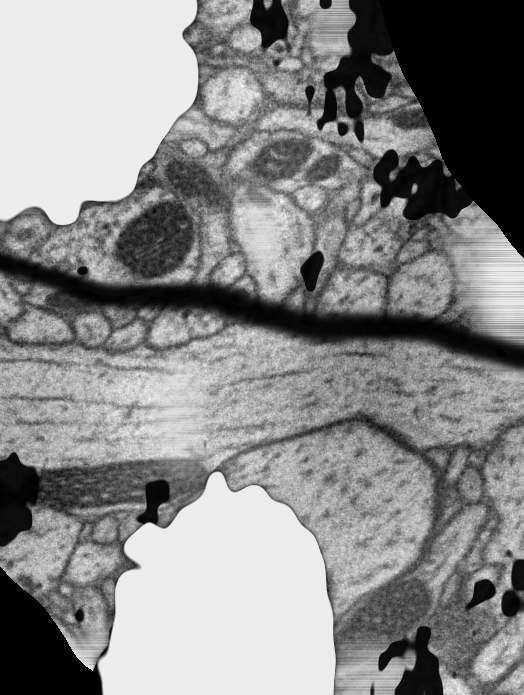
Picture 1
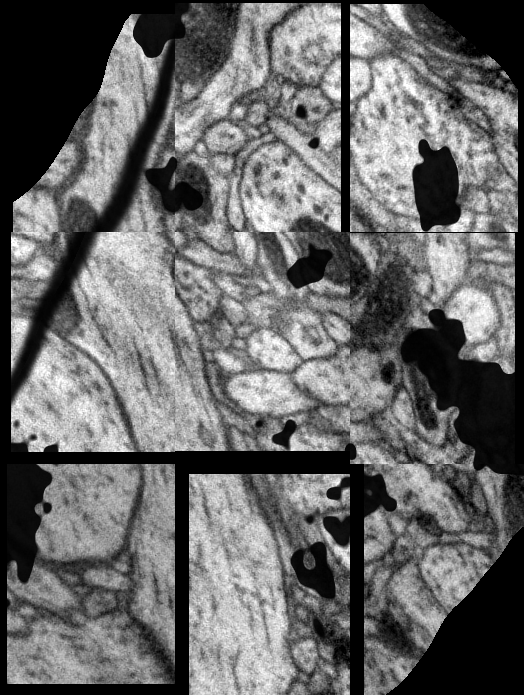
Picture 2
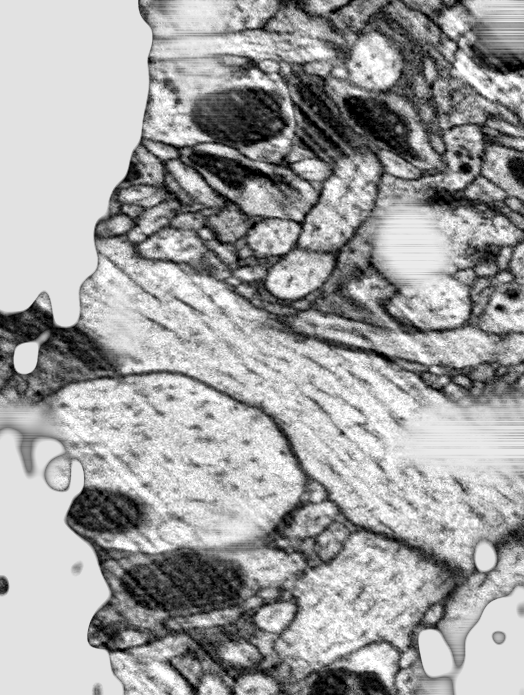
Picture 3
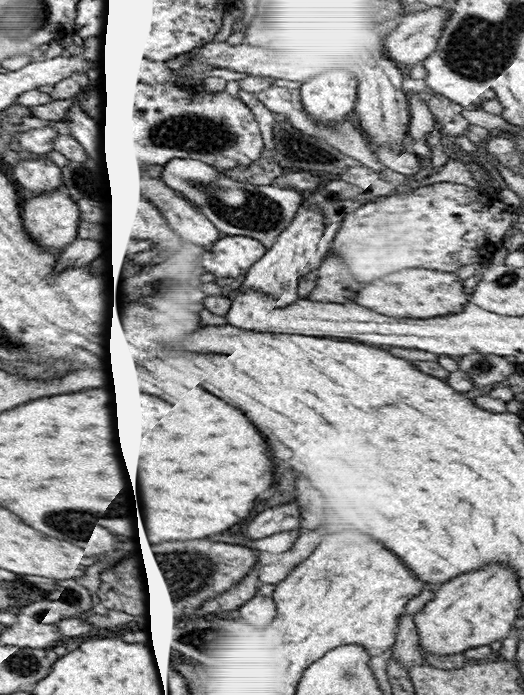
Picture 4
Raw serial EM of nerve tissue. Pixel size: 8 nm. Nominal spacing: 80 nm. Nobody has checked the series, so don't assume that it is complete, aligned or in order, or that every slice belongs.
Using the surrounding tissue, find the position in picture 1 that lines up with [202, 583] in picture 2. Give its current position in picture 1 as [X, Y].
[447, 388]

